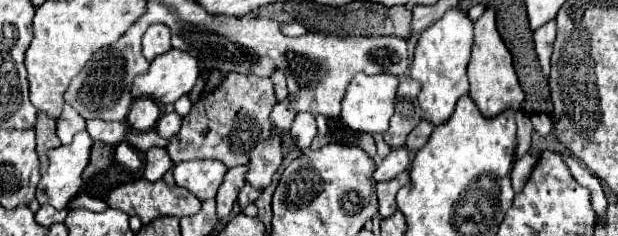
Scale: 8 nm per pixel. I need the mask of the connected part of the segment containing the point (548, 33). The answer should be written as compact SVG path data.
M550 19L540 31L534 31L534 43L536 43L536 55L540 59L542 71L548 77L548 65L550 65L550 55L552 55L552 43L556 39L556 21Z

